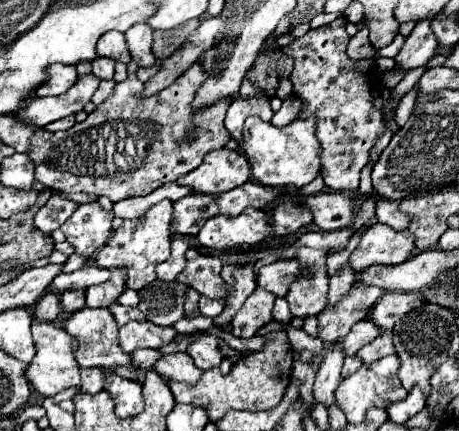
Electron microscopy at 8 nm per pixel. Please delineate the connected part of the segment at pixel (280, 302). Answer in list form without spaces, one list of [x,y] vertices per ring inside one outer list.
[[[276,298],[276,304],[274,304],[274,312],[272,312],[272,316],[274,316],[276,322],[284,322],[284,324],[290,322],[292,314],[290,314],[288,302],[286,302],[284,298]]]

